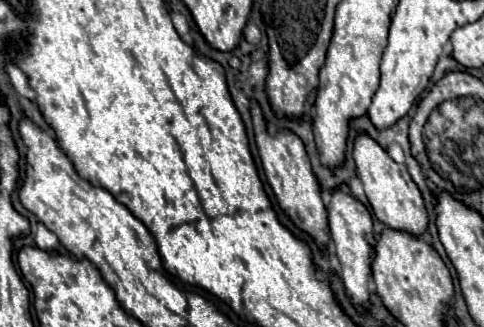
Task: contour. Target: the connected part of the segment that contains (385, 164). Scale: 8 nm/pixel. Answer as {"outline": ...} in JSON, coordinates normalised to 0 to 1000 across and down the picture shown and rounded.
{"outline":[[[740,413],[731,437],[731,492],[740,541],[752,566],[756,602],[773,639],[773,657],[785,682],[793,682],[806,700],[851,713],[855,725],[872,725],[884,713],[884,651],[872,609],[868,578],[851,554],[851,541],[839,523],[839,505],[822,505],[810,492],[810,480],[760,413]]]}

